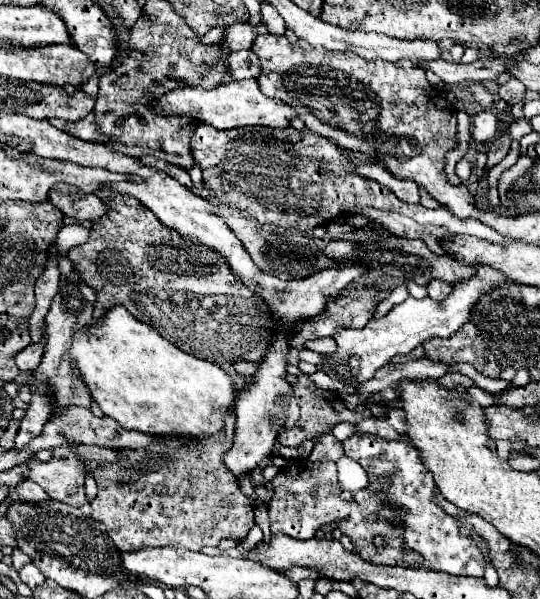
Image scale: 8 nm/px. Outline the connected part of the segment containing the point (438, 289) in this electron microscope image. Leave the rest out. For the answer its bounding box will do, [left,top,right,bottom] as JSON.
[426,280,450,300]

